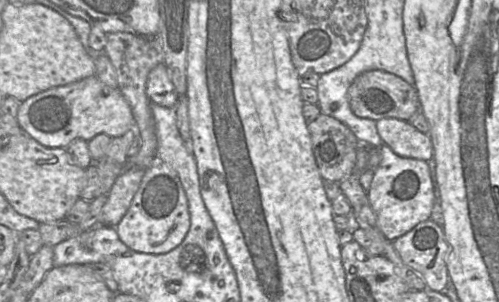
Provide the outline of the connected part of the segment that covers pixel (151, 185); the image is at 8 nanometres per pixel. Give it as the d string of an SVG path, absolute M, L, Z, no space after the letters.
M155 162L146 169L128 211L115 227L120 240L136 252L165 254L184 240L189 228L188 201L178 174L166 163Z

